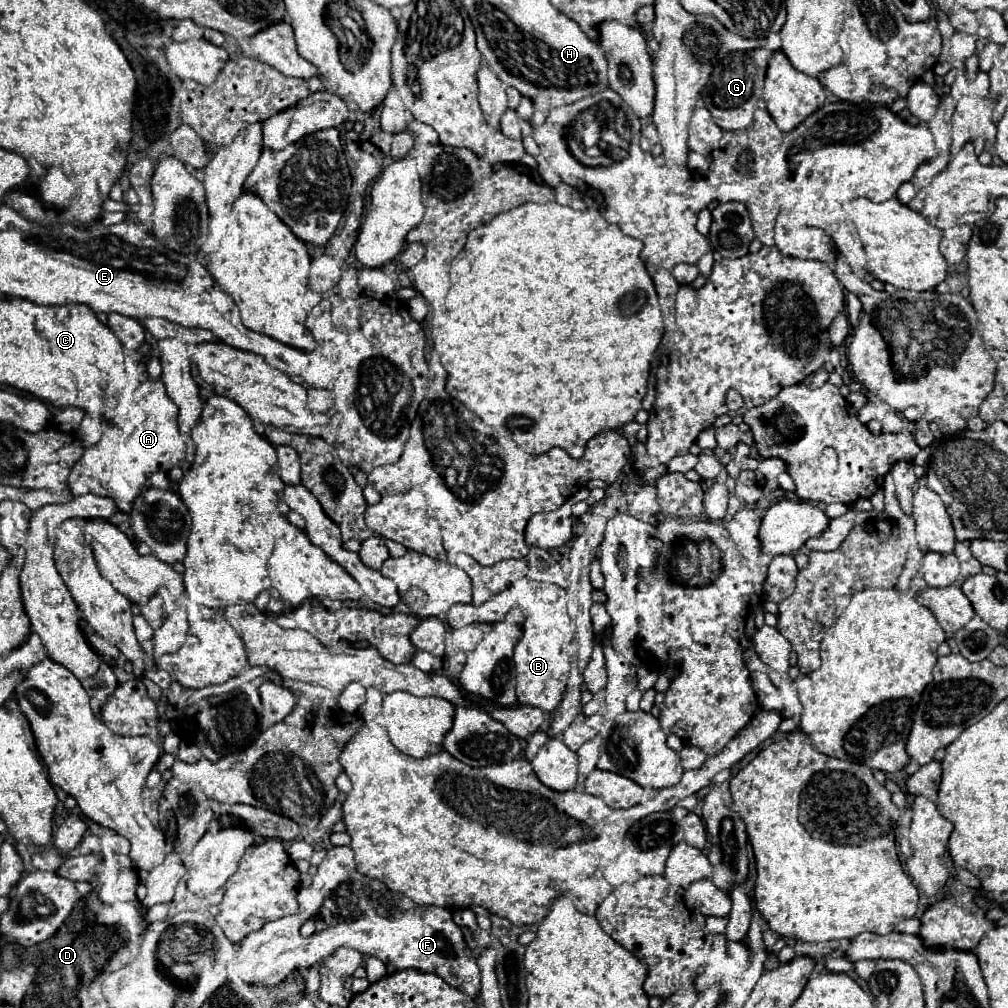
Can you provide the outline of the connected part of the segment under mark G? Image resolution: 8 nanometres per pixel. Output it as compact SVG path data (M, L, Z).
M753 48L747 52L731 52L715 64L707 84L699 92L699 100L709 110L711 118L719 128L739 132L751 126L753 112L757 108L757 102L763 96L765 72L771 56L773 56L773 50L769 48Z

